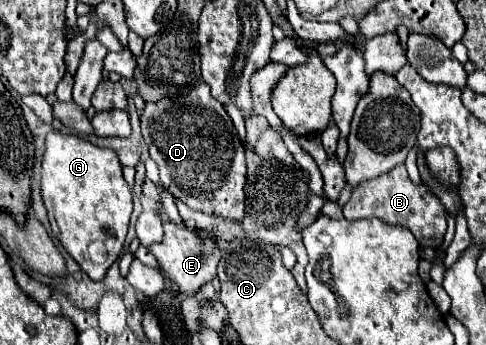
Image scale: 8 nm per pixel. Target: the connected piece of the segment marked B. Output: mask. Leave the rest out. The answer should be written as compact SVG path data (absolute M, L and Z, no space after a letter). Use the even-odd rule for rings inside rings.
M405 165L393 167L389 173L381 175L379 179L369 179L369 181L359 183L353 189L351 199L343 207L343 215L345 219L351 219L351 221L365 219L365 217L377 217L389 225L403 225L417 237L419 245L433 247L433 249L441 247L443 235L445 235L443 231L447 227L445 207L441 205L441 201L425 185L415 187L407 175Z

